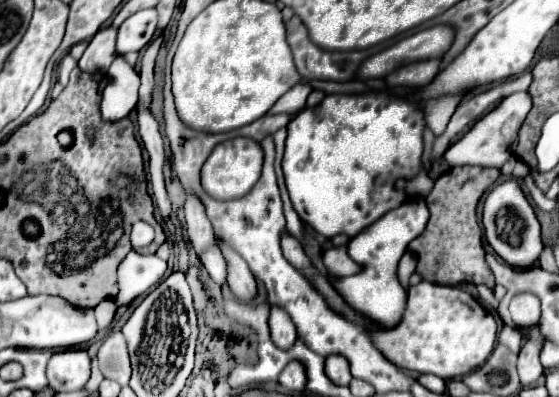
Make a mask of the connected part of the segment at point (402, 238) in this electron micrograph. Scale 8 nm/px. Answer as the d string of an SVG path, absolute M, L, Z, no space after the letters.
M406 201L394 211L388 211L378 219L370 229L364 229L360 235L350 239L348 255L362 265L364 271L350 277L340 277L338 287L334 287L354 309L362 309L370 319L382 323L386 329L392 329L402 319L406 309L406 291L398 281L398 261L406 251L408 243L416 239L428 223L428 209L422 201Z

